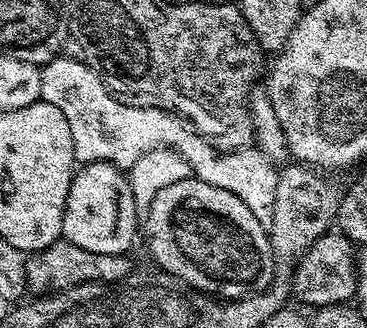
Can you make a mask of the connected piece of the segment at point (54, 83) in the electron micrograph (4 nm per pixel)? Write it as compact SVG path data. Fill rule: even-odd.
M57 56L42 67L41 98L42 101L61 108L65 120L69 120L69 132L73 132L76 163L108 162L124 172L129 171L132 194L138 209L143 212L151 207L153 196L157 196L161 188L169 184L177 184L177 180L185 180L194 175L205 184L213 184L217 188L225 188L225 192L233 192L233 196L244 202L249 212L253 212L253 216L257 216L257 220L263 226L269 228L273 224L273 200L277 196L279 170L270 158L266 158L255 148L220 150L214 141L208 140L170 110L125 104L114 94L109 93L106 84L100 80L99 73L92 66L88 66L78 57L75 57L76 59L63 57Z

